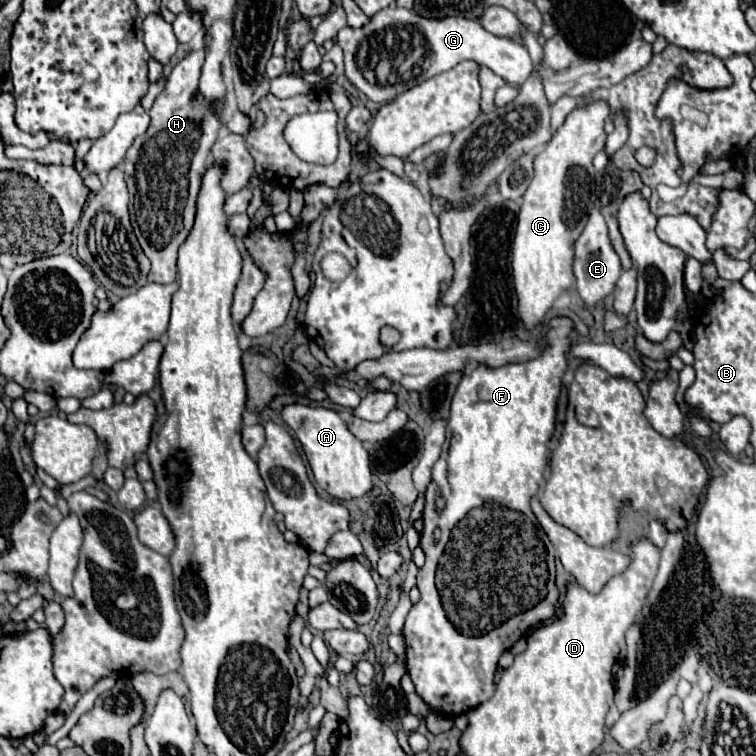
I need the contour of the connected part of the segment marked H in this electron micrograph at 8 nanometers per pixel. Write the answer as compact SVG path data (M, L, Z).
M205 48L187 54L169 74L167 84L163 92L157 96L153 108L149 110L151 124L143 136L139 136L133 146L127 150L125 162L123 162L123 172L129 188L129 212L131 212L131 224L135 230L135 236L145 252L145 256L151 260L151 272L149 272L149 282L159 282L159 284L171 284L177 280L177 250L185 242L187 234L193 228L195 220L195 200L199 194L201 186L201 176L205 172L205 166L209 164L209 152L211 146L225 124L223 118L219 118L213 110L211 104L203 98L197 96L197 86L199 86L199 76L201 76L201 66L205 60Z

